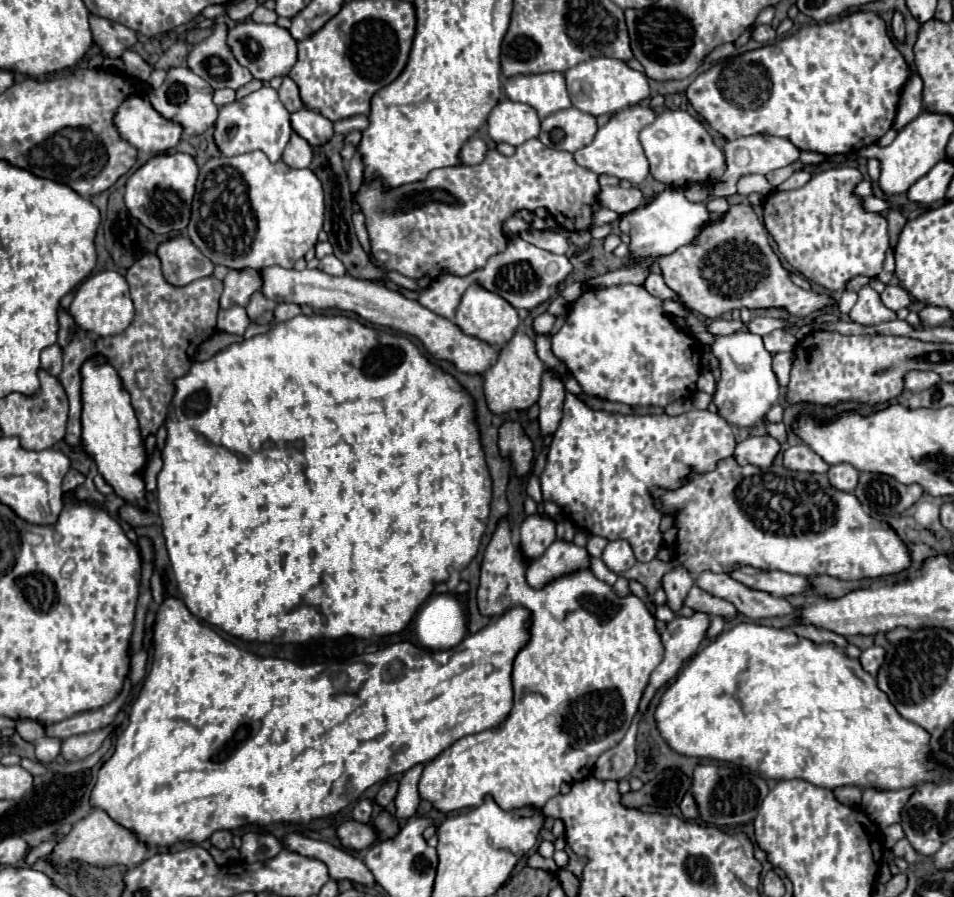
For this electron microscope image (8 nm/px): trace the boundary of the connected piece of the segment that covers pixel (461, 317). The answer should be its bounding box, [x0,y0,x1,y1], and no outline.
[454,282,520,348]

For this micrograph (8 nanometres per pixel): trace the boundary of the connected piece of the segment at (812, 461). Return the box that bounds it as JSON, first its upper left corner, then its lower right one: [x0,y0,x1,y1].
[784,444,830,474]

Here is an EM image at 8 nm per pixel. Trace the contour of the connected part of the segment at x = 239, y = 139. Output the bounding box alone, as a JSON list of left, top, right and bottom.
[214,86,292,162]

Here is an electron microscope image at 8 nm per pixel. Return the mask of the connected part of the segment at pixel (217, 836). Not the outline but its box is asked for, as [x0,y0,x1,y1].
[210,830,232,848]

